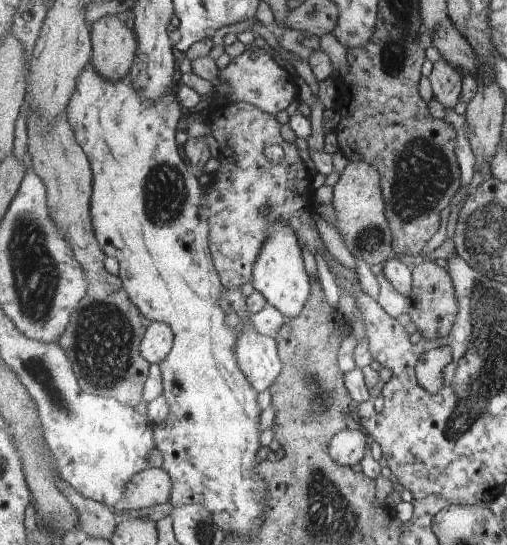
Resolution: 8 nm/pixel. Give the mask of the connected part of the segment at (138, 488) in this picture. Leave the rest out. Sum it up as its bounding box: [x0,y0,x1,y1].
[122,467,173,510]

